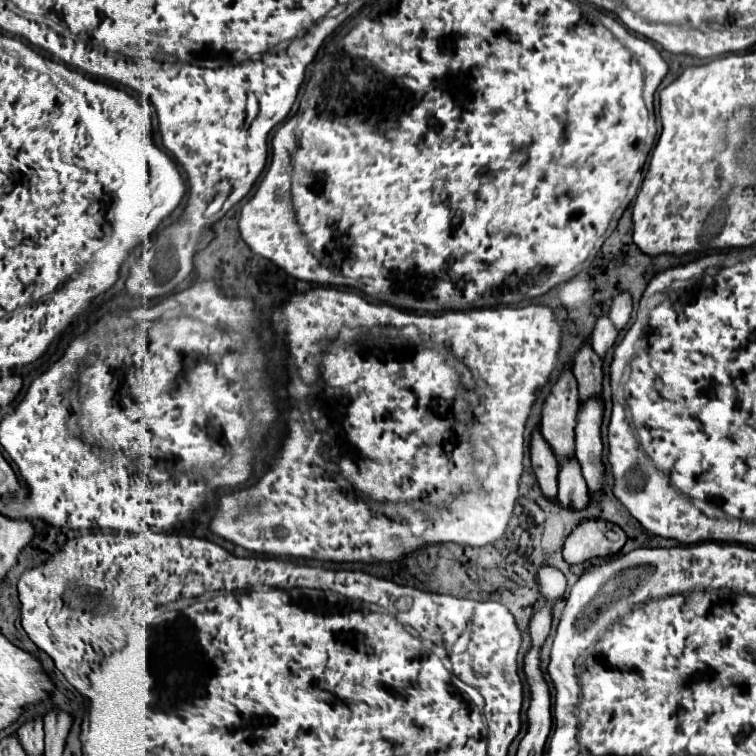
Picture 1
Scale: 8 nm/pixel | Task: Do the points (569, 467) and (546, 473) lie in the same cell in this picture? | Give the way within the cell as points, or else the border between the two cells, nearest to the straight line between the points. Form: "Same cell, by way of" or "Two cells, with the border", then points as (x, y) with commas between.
Two cells, with the border (557, 499), (557, 477), (559, 472), (558, 459)

